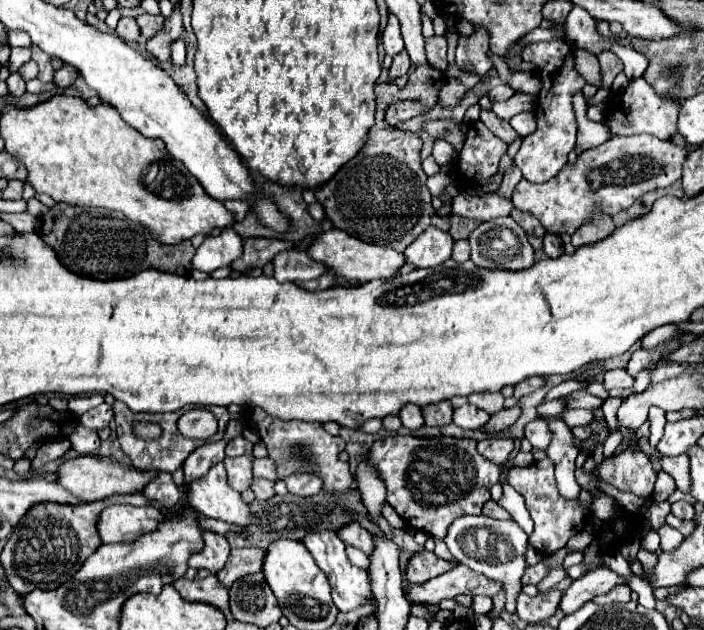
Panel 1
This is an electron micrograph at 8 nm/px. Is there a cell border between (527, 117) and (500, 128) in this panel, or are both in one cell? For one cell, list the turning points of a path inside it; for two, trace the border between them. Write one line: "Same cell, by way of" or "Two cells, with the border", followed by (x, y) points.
Two cells, with the border (509, 122), (511, 124), (511, 127), (513, 127), (513, 129), (515, 129), (515, 131), (517, 131), (517, 133), (519, 135), (522, 135), (524, 138)

